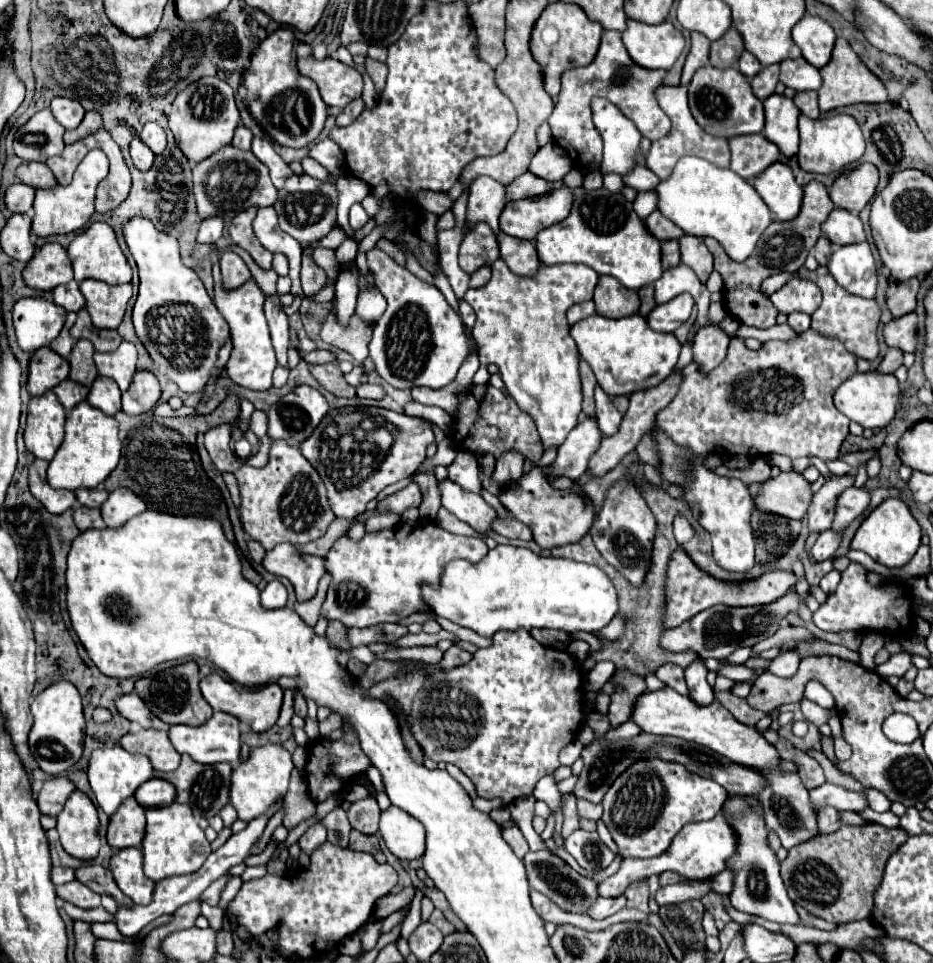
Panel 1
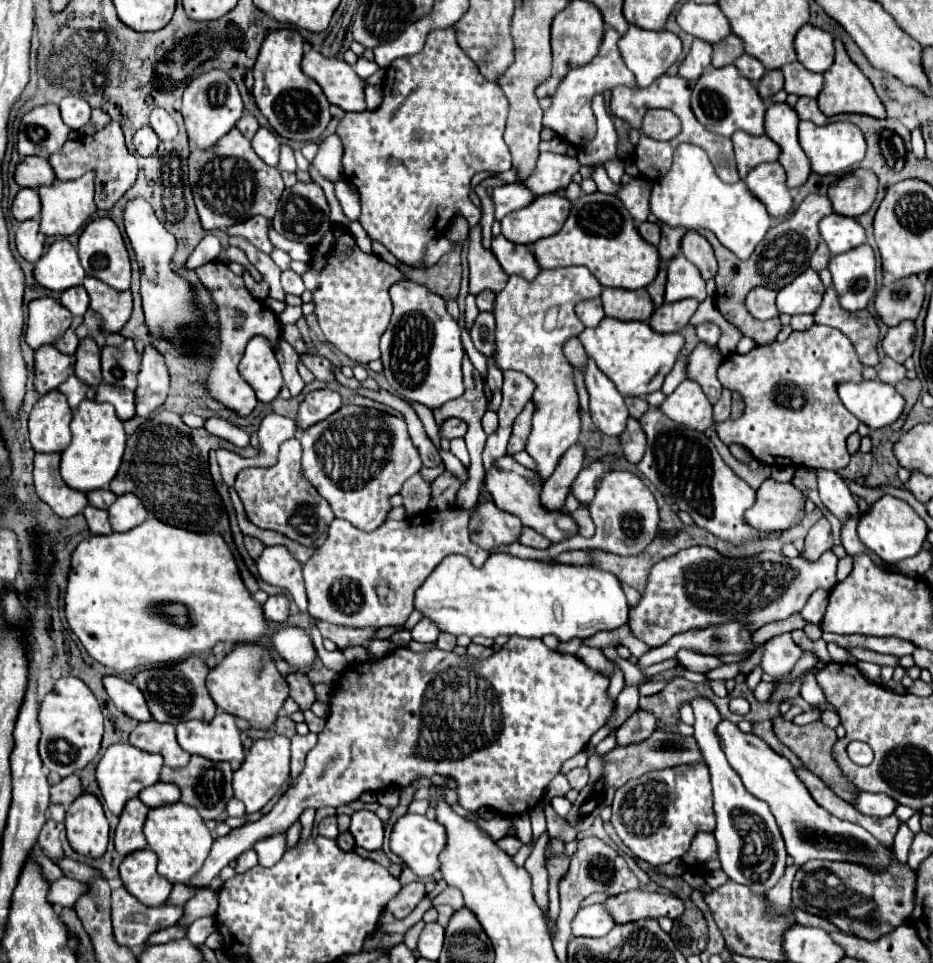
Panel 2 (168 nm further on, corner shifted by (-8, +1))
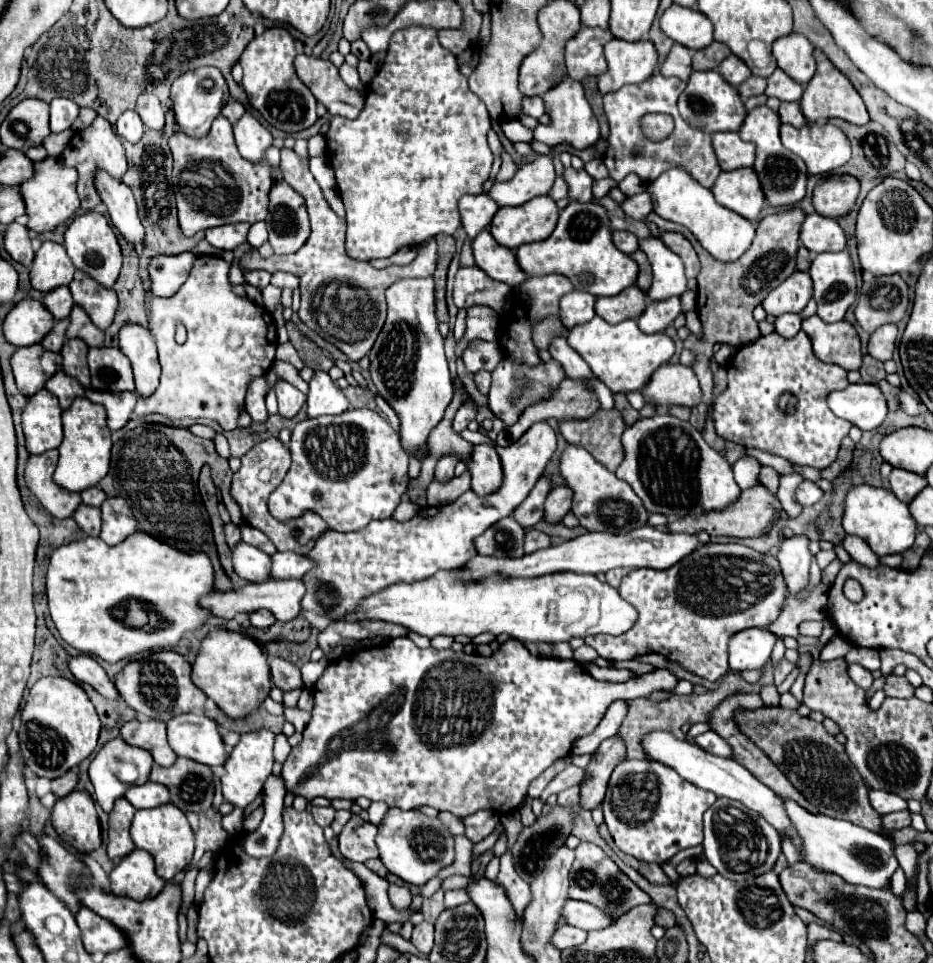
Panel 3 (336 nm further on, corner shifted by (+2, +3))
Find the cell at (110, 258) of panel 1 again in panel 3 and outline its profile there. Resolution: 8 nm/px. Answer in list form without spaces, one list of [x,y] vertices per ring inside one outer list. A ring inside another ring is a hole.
[[[96,211],[76,215],[64,233],[64,247],[76,269],[82,269],[94,281],[98,281],[100,285],[104,285],[108,289],[116,283],[120,267],[122,267],[122,253],[120,253],[118,239],[104,215],[100,215]]]

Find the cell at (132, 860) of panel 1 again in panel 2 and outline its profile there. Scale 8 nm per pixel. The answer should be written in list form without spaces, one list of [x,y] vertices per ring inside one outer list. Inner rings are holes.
[[[150,849],[126,855],[120,863],[120,879],[128,893],[148,907],[164,905],[172,891],[172,883],[156,873],[156,855]]]

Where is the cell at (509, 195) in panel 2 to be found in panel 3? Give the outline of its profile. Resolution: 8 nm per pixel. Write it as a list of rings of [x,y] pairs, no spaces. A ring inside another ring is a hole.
[[[464,195],[458,201],[458,211],[462,217],[462,227],[470,239],[478,235],[478,231],[486,229],[496,213],[498,205],[486,195]]]

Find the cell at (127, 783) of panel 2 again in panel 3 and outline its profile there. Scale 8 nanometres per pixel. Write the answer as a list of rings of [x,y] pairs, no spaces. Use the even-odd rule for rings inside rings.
[[[120,737],[108,741],[96,753],[96,757],[90,763],[90,781],[92,781],[94,789],[96,789],[96,801],[98,801],[98,805],[106,813],[110,813],[112,811],[112,803],[118,797],[124,797],[124,793],[132,785],[144,785],[148,781],[150,769],[152,769],[152,755],[150,755],[150,751],[140,749],[140,747],[132,747],[126,741],[122,741]]]

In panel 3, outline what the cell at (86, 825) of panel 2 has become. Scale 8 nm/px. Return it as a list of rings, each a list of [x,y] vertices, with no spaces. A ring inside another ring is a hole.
[[[76,789],[56,801],[52,809],[52,825],[66,845],[82,853],[90,853],[102,843],[96,807],[84,789]]]

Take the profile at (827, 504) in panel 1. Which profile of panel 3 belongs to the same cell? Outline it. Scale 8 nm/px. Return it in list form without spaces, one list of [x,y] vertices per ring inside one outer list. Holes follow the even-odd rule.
[[[794,535],[782,543],[776,555],[790,595],[802,593],[808,587],[808,569],[812,561],[808,545],[810,541],[804,535]]]

